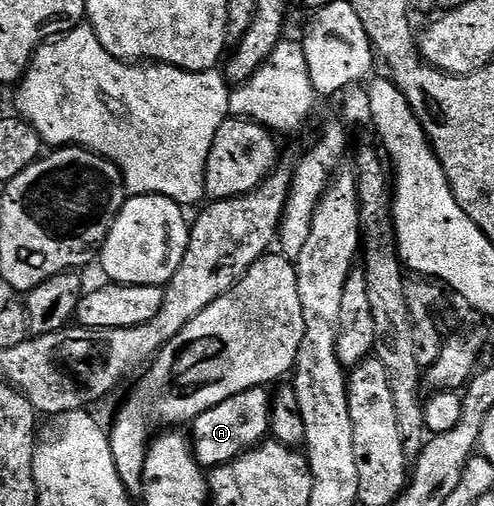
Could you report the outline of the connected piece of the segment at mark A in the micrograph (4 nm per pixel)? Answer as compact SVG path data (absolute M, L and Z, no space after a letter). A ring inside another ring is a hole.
M265 386L254 387L213 405L195 417L192 422L192 450L198 466L203 469L222 467L238 458L243 451L250 451L263 442L270 435L271 398L271 392Z

